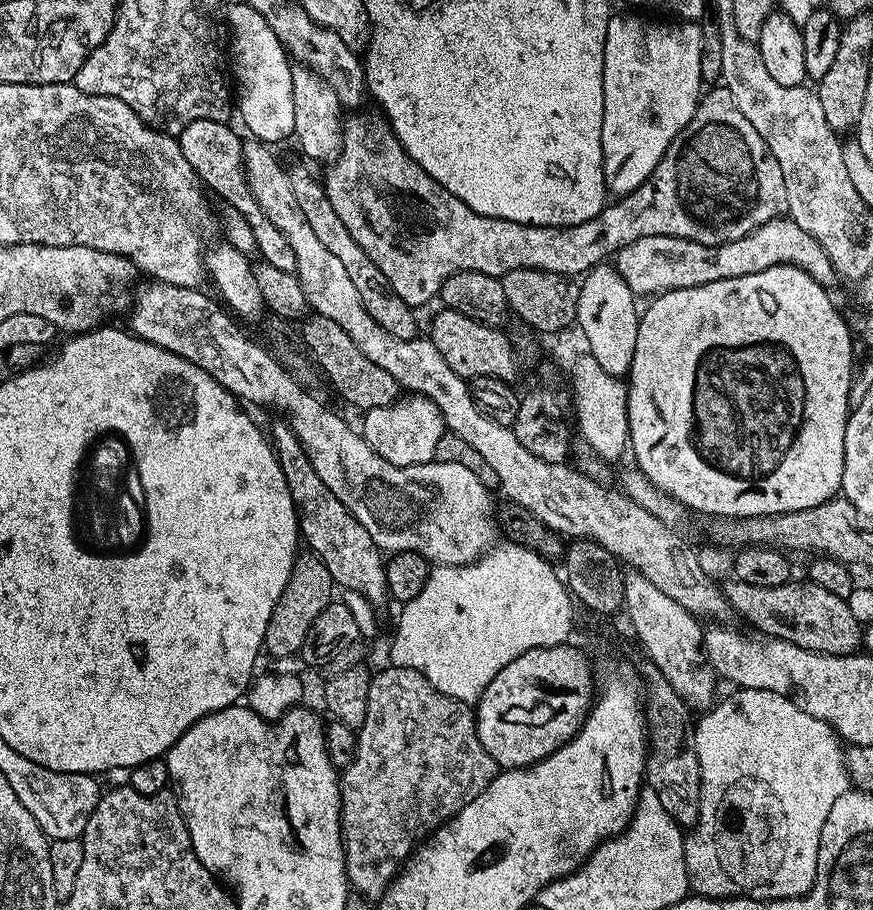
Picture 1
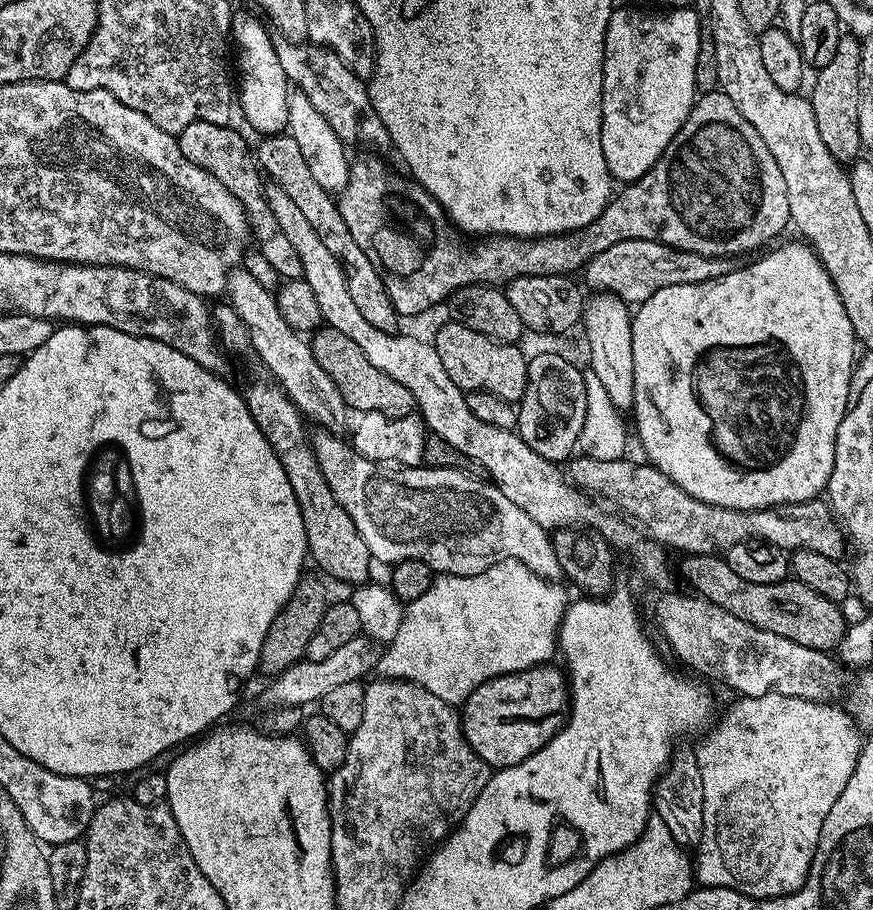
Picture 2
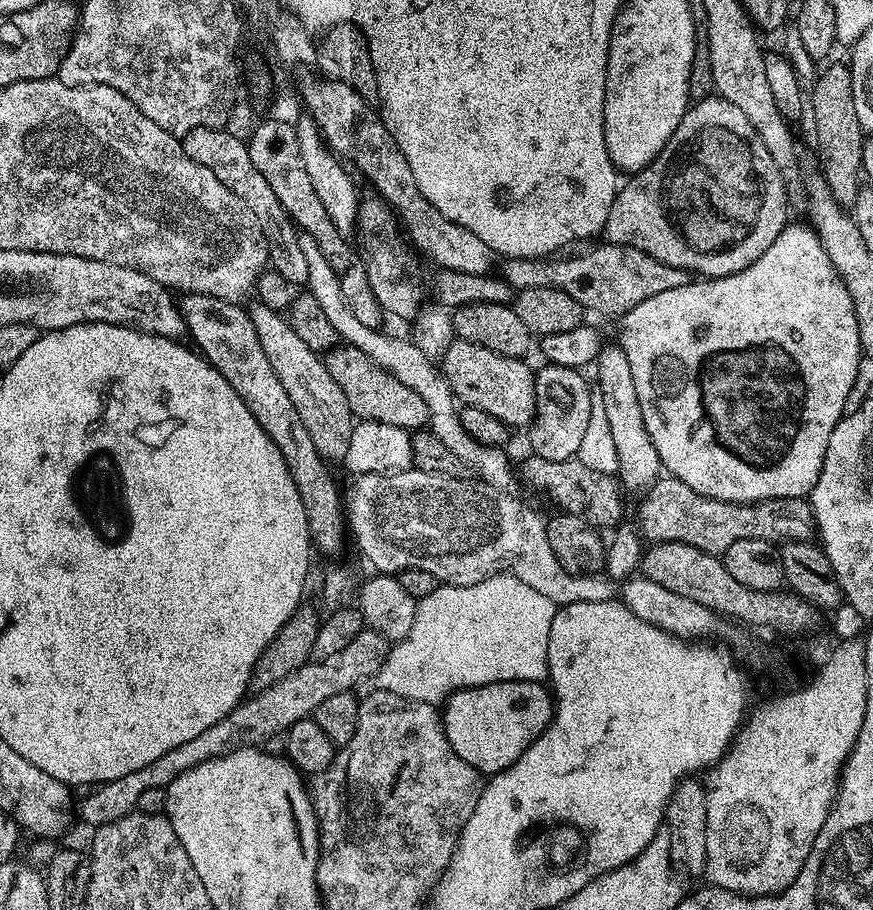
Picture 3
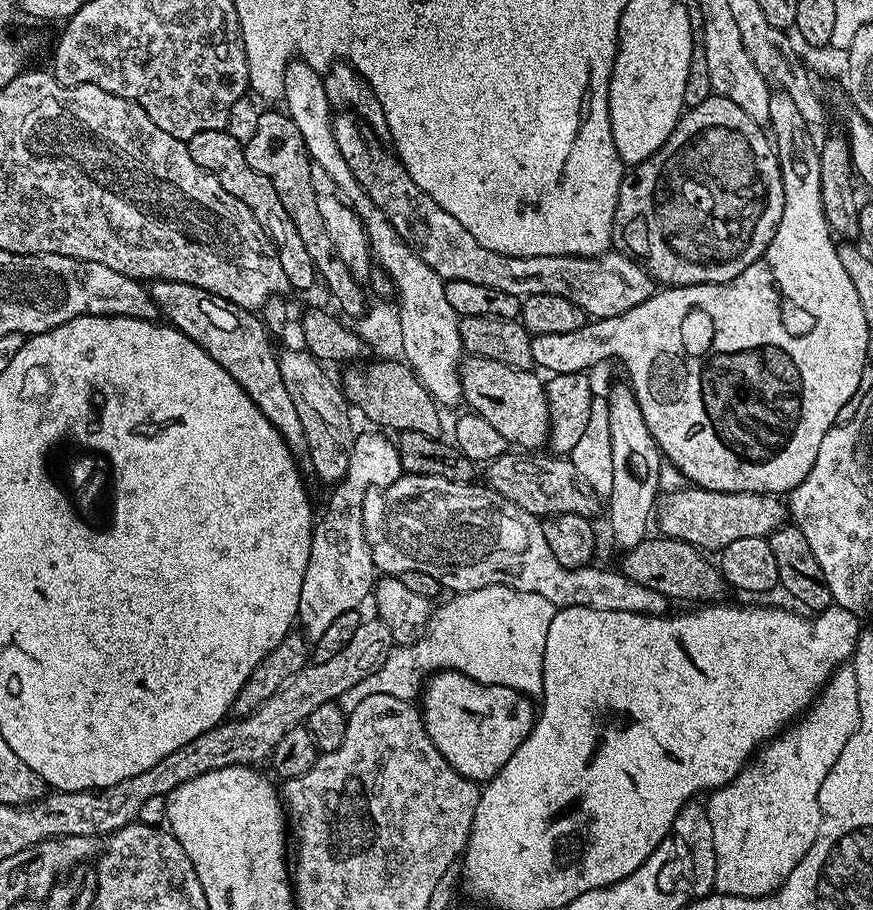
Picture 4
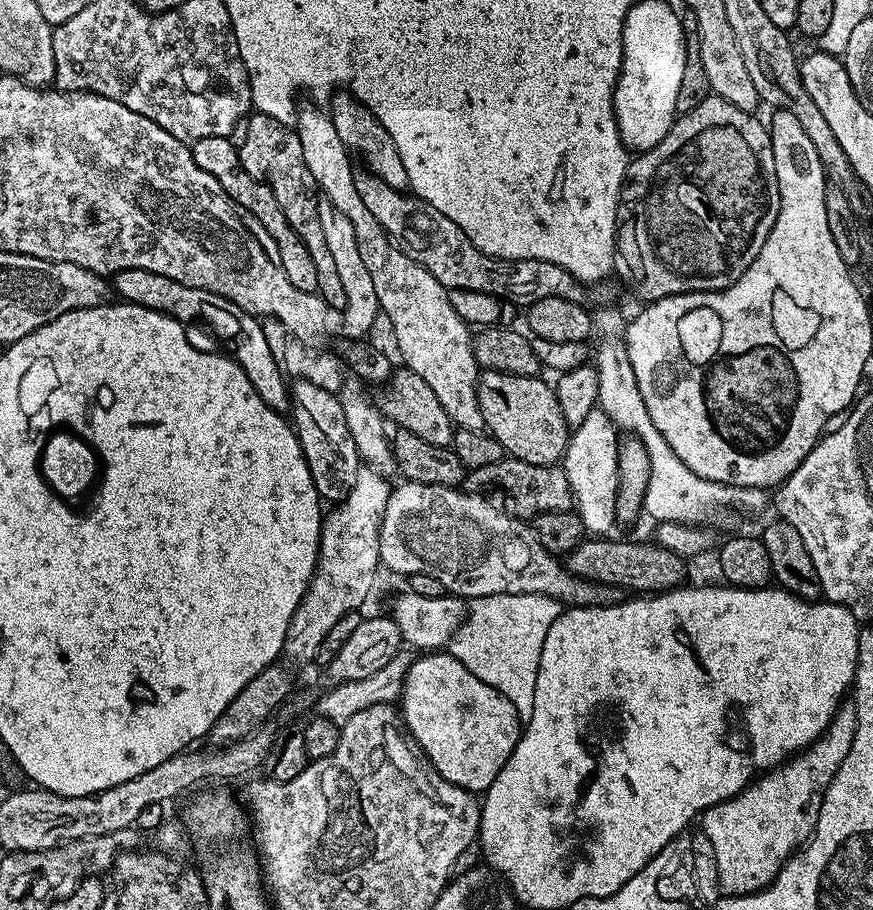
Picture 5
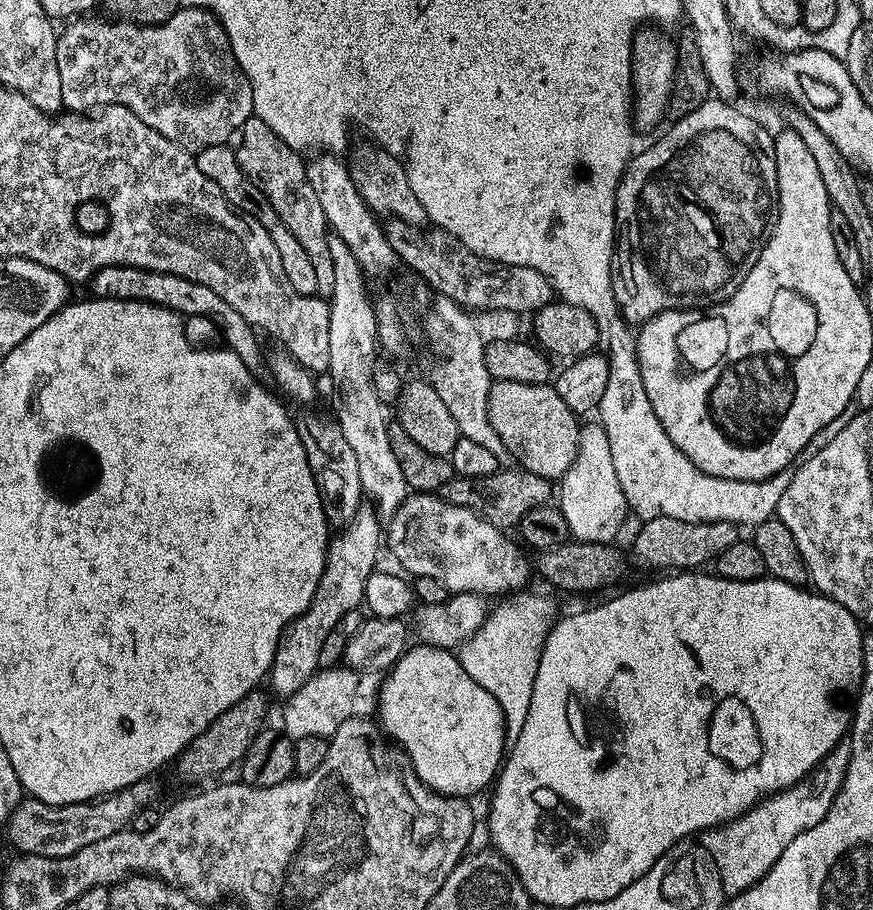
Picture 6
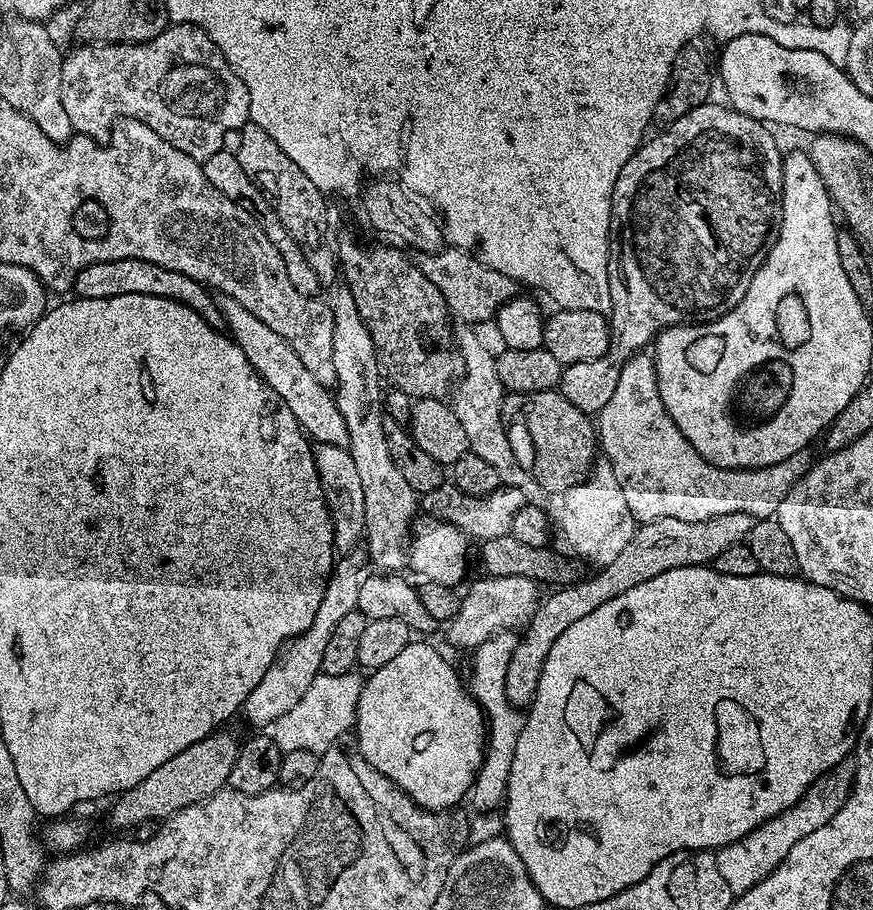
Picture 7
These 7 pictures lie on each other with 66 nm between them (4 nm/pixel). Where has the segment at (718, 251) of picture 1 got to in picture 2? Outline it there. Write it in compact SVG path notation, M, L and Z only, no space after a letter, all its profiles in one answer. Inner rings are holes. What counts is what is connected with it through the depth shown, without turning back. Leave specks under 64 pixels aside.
M623 240L614 242L610 250L602 250L602 254L598 254L589 264L585 264L582 269L582 277L584 276L585 280L583 283L585 285L588 283L593 288L591 290L593 293L607 294L624 301L629 306L639 306L642 302L646 302L646 298L650 298L650 294L658 294L662 286L682 286L694 282L706 282L732 271L733 267L731 259L683 252L677 248L659 244L656 240Z

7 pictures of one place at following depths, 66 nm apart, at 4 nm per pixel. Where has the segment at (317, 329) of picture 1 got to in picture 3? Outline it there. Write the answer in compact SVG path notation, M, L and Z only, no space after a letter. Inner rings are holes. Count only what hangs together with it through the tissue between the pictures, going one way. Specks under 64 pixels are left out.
M341 343L323 353L322 359L326 370L330 370L330 378L334 378L342 394L346 394L346 402L350 402L353 417L386 422L386 426L398 426L409 430L420 430L427 425L426 402L422 402L422 398L418 398L418 394L414 394L410 386L404 386L394 374L380 368L369 356L362 354L362 350L358 350L352 344Z

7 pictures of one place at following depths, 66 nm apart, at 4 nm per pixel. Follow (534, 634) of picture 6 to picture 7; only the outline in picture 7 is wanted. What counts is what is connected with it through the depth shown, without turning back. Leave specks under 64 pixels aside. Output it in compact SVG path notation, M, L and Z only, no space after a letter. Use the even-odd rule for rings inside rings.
M509 630L499 632L497 636L491 636L486 642L482 642L471 653L472 656L472 684L470 680L470 691L475 696L480 707L484 709L486 717L486 747L484 750L484 761L478 770L476 780L472 784L472 790L468 793L467 803L472 803L472 808L476 812L492 812L501 807L508 793L508 783L510 782L510 765L514 762L514 750L518 746L518 738L522 734L525 713L512 703L506 690L506 670L510 667L510 656L514 654L518 636L515 631Z

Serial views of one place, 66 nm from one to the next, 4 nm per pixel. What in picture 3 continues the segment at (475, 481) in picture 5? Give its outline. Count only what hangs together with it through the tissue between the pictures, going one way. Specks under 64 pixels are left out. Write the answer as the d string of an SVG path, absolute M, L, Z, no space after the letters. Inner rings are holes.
M535 454L529 455L529 457L529 460L524 460L521 464L518 464L519 479L521 476L534 491L541 492L550 503L557 504L560 507L557 509L561 513L582 518L601 530L615 529L621 523L620 492L622 493L622 485L615 475L590 470L590 466L582 466L582 462L575 458L563 460L562 462L554 462Z

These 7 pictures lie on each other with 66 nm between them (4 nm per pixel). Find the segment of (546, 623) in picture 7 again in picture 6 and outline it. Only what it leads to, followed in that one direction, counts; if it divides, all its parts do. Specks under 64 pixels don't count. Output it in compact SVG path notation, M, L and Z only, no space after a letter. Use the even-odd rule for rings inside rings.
M654 518L643 521L639 525L636 537L632 540L632 556L640 564L645 564L648 568L664 568L660 570L700 570L711 565L722 554L722 550L727 550L734 546L734 542L741 539L742 532L731 520L707 520L706 522L682 522L678 518Z

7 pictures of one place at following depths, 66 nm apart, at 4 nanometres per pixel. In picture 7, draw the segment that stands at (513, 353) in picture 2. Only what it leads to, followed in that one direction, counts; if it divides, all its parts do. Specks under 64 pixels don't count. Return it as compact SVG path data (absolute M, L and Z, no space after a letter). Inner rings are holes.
M553 390L551 392L529 392L527 393L526 399L528 400L524 404L524 424L528 427L528 436L532 439L532 464L530 463L530 472L536 480L545 488L548 492L553 492L553 494L559 494L567 490L567 488L573 488L575 484L580 484L584 480L584 477L588 475L591 470L594 461L598 456L598 432L594 427L594 420L591 415L582 410L578 410L578 406L574 406L574 402L570 402L565 398L562 393L558 390Z

